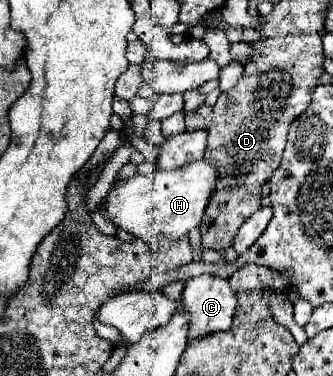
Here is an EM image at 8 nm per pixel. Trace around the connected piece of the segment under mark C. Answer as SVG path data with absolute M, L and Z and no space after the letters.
M203 274L197 278L191 278L185 282L185 290L179 300L179 310L189 314L189 334L187 338L201 338L215 330L229 330L233 324L233 314L237 308L235 292L231 290L229 282L225 278L217 278L211 274Z

